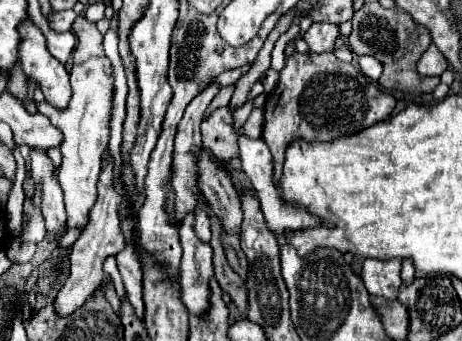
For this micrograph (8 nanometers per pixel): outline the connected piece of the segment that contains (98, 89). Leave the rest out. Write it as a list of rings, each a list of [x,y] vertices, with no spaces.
[[[94,57],[86,63],[74,65],[70,71],[72,99],[64,111],[53,108],[45,101],[38,103],[38,111],[44,113],[54,127],[64,135],[60,151],[60,187],[64,191],[64,205],[68,213],[68,229],[84,231],[90,221],[90,209],[98,199],[98,175],[100,175],[100,155],[110,139],[110,83],[112,83],[112,65],[108,57]]]

